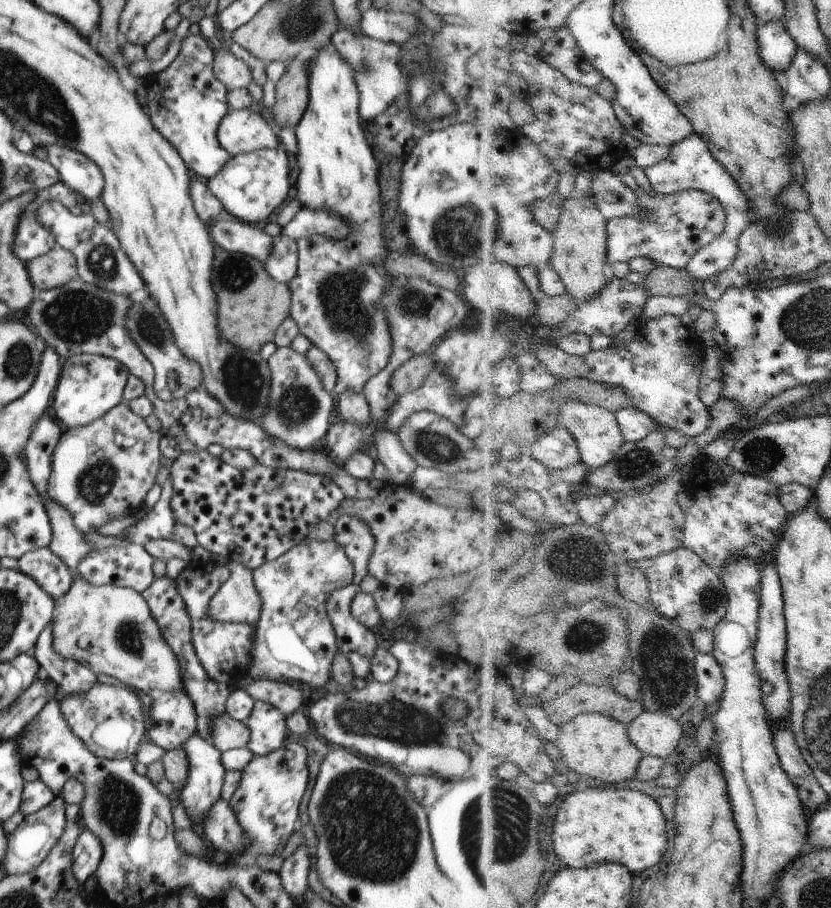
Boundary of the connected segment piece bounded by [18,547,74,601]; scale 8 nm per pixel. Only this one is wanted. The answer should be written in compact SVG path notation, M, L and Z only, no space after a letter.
M42 547L18 559L20 571L34 578L53 601L60 600L72 586L72 570L50 550Z

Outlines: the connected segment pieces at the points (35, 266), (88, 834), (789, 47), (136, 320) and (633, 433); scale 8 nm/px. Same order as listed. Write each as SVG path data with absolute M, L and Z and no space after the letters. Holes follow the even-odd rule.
M58 245L50 252L26 262L33 287L40 291L64 286L78 274L77 260L74 254Z
M84 829L74 845L72 855L72 872L81 886L95 874L102 855L100 838L94 832Z
M778 20L768 22L764 26L759 26L758 34L766 66L778 76L786 75L794 66L794 58L798 56L797 42L786 28L786 23Z
M133 302L132 308L128 312L130 314L126 316L126 330L130 330L130 338L136 342L136 346L152 363L155 370L153 387L156 396L163 401L173 401L186 396L192 390L201 388L202 372L200 372L200 367L194 360L190 360L190 358L186 360L182 356L182 350L176 346L176 342L170 334L168 322L158 310L158 304L156 302L148 302L148 304ZM148 314L156 314L156 316L148 316Z
M630 404L626 409L617 411L617 416L627 443L642 442L648 436L652 436L654 432L659 431L658 426L656 426L659 422L656 419L648 412L637 409Z

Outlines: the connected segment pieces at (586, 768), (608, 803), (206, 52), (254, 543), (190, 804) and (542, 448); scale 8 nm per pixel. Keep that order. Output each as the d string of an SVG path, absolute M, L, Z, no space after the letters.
M584 713L573 721L561 725L556 745L563 753L563 763L576 770L582 778L593 777L606 784L621 784L634 780L646 754L634 744L629 735L629 725L606 714Z
M588 787L582 792L569 795L558 809L556 818L558 820L553 827L555 852L570 868L598 868L603 864L622 863L630 867L633 874L648 872L650 868L658 866L664 860L670 848L668 820L660 802L654 796L640 790Z
M192 32L184 37L182 46L175 60L163 71L149 77L146 85L147 97L146 106L148 106L148 114L152 118L152 124L156 130L162 132L162 136L178 150L178 154L182 156L182 160L186 166L198 176L204 178L214 178L219 170L228 160L229 154L220 146L218 142L218 125L227 111L228 107L227 88L222 84L213 70L214 51L208 46L206 39L202 38L202 34Z
M196 450L196 452L182 452L174 460L173 466L169 468L169 479L173 482L173 494L171 500L172 514L174 518L192 529L192 532L196 535L198 545L203 546L206 550L209 550L213 557L215 556L226 556L231 562L238 562L238 564L244 564L248 570L256 570L260 568L265 562L272 562L276 560L281 554L288 552L292 546L300 544L302 539L306 538L308 534L308 528L310 526L316 526L318 522L324 522L324 520L335 521L332 517L334 510L338 509L340 502L346 500L342 490L338 488L338 485L331 478L324 478L323 476L316 476L315 474L308 474L302 472L302 470L290 470L290 469L276 469L268 468L260 463L254 466L254 470L238 470L234 466L226 464L220 457L216 457L208 452L208 450Z
M198 731L186 740L186 744L182 748L184 748L186 758L188 758L189 771L186 786L181 790L178 800L186 808L192 824L198 826L198 824L201 825L204 822L206 814L210 812L210 808L221 799L222 785L227 772L221 761L221 752L211 741L198 736Z
M558 426L541 437L529 454L554 470L574 468L583 462L578 439L566 426Z

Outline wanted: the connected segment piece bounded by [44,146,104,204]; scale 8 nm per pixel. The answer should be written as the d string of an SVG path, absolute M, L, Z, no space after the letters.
M46 146L44 149L47 151L46 160L58 170L61 182L82 194L91 204L102 196L104 176L90 158L66 146Z

